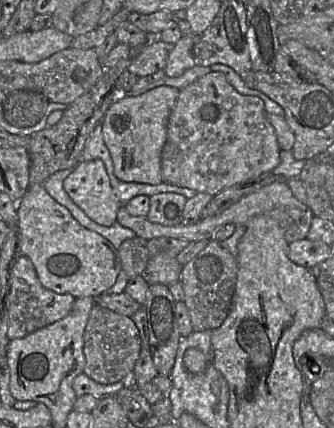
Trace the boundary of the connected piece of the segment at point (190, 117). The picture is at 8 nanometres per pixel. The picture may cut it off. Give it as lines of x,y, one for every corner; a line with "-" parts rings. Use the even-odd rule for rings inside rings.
222,72
209,73
180,90
167,128
167,140
161,154
163,182
211,196
271,171
280,163
280,147
275,129
267,118
262,99
240,94

